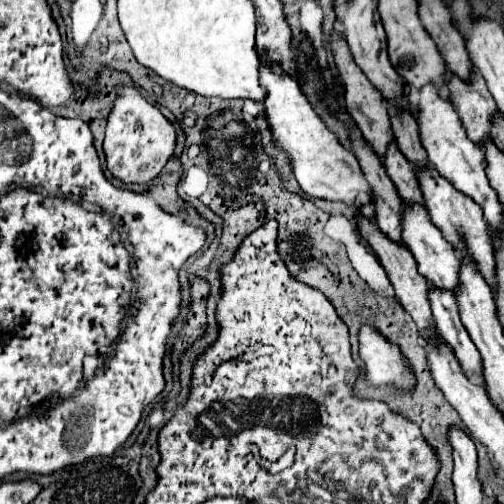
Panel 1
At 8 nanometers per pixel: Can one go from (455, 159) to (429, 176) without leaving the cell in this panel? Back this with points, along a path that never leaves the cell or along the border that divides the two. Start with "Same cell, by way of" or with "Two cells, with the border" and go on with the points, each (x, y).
Two cells, with the border (428, 164), (435, 167), (445, 179), (451, 180), (451, 183), (454, 183), (455, 189), (471, 196), (471, 199), (481, 206), (484, 218), (489, 226)

